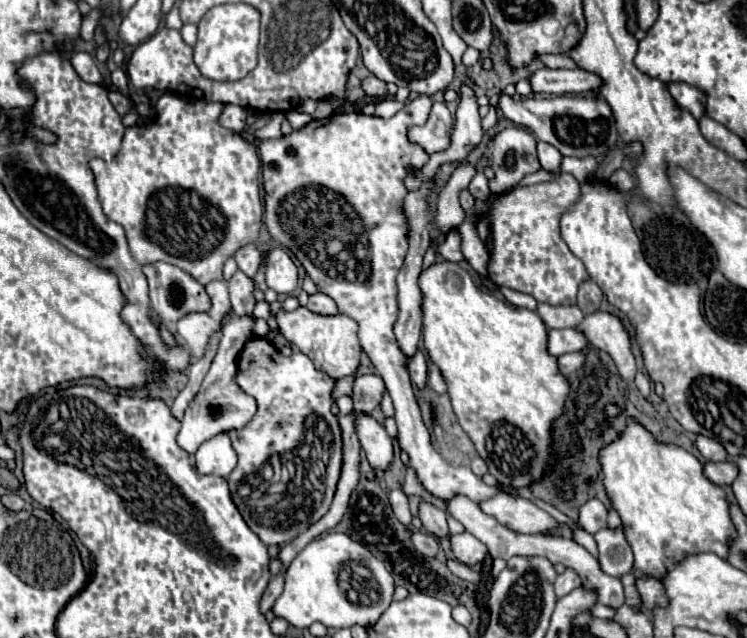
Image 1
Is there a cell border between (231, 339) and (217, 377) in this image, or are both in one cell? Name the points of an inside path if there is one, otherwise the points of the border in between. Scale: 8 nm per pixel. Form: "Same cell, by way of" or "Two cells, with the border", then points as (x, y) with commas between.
Same cell, by way of (222, 358)

